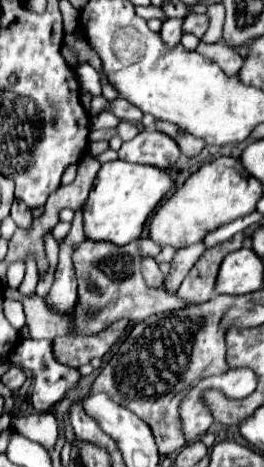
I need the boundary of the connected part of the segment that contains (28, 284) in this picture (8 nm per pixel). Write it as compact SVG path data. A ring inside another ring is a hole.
M27 259L25 265L27 265L27 273L25 273L25 279L23 279L23 283L19 285L17 291L21 295L35 295L37 281L39 281L39 277L37 277L37 265L35 265L33 259Z

